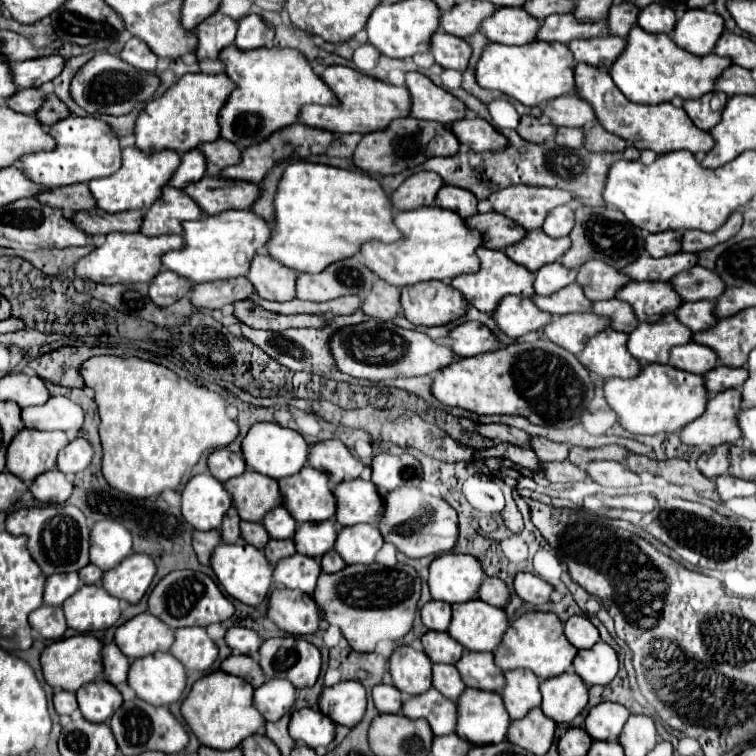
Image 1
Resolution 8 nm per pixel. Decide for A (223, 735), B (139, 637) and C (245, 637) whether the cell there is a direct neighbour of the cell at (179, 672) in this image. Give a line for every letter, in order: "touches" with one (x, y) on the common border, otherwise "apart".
A: touches (184, 693)
B: touches (150, 654)
C: apart

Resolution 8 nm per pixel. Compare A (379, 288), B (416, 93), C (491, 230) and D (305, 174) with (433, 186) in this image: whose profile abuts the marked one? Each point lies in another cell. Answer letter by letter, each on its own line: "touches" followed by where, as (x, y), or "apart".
A: apart
B: apart
C: apart
D: touches (391, 203)

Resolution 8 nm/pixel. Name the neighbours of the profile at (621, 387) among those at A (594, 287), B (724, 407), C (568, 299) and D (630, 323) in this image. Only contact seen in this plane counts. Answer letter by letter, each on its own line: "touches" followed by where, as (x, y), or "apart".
A: apart
B: touches (696, 417)
C: apart
D: apart

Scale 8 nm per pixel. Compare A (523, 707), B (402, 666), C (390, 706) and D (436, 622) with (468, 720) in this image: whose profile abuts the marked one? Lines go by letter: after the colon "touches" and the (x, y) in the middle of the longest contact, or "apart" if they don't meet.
A: touches (505, 706)
B: apart
C: apart
D: apart

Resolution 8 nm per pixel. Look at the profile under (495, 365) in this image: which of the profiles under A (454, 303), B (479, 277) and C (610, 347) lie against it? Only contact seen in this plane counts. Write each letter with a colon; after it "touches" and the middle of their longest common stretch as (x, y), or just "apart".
A: apart
B: apart
C: touches (581, 363)

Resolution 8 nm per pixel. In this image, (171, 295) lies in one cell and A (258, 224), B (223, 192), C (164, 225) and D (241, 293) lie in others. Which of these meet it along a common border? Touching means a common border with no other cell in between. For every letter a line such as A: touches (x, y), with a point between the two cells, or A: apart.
A: touches (177, 274)
B: apart
C: apart
D: touches (189, 291)

